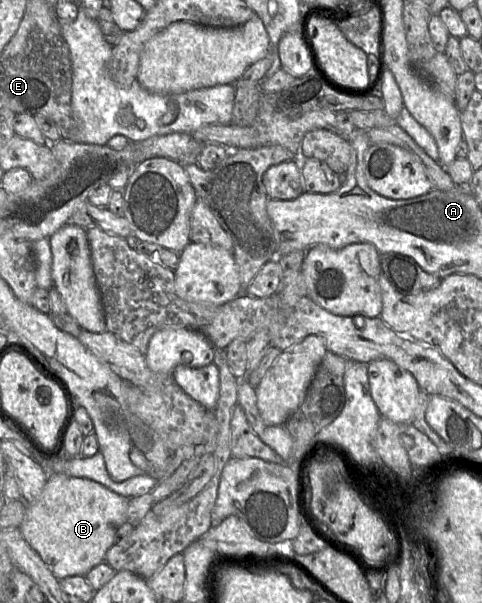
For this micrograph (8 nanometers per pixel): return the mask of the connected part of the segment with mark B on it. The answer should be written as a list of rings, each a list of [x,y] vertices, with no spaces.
[[[49,474],[38,498],[32,503],[26,503],[20,530],[27,543],[59,580],[68,576],[85,576],[93,567],[105,561],[107,551],[119,540],[117,529],[128,522],[128,503],[128,497],[121,496],[93,480],[65,474]]]

